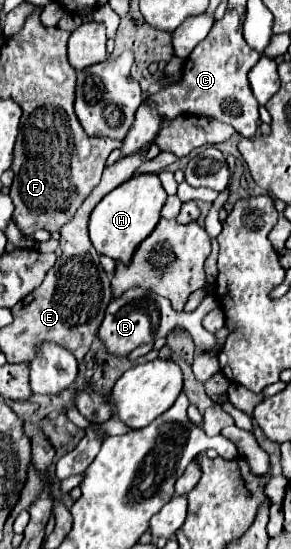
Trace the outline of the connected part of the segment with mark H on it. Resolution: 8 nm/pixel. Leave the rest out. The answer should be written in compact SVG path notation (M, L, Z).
M141 173L115 187L97 203L97 207L91 213L89 237L93 247L115 261L127 263L131 259L131 253L135 251L135 245L139 245L139 241L143 241L155 229L157 221L161 219L159 213L165 201L167 193L163 189L161 179L155 173Z

